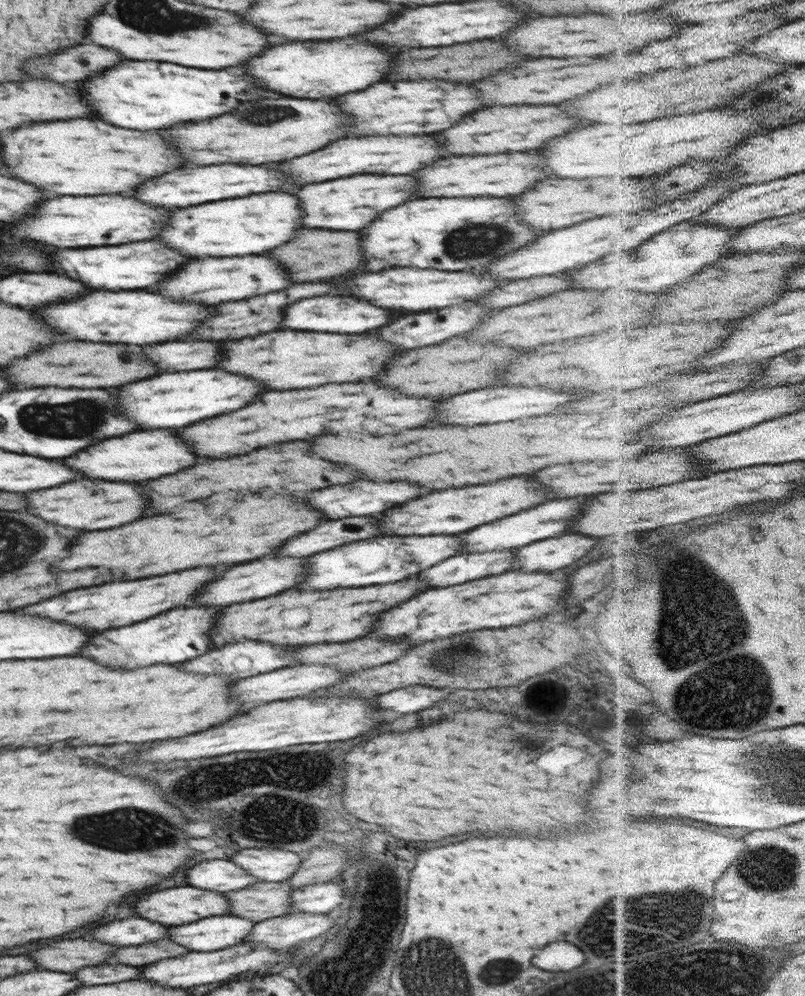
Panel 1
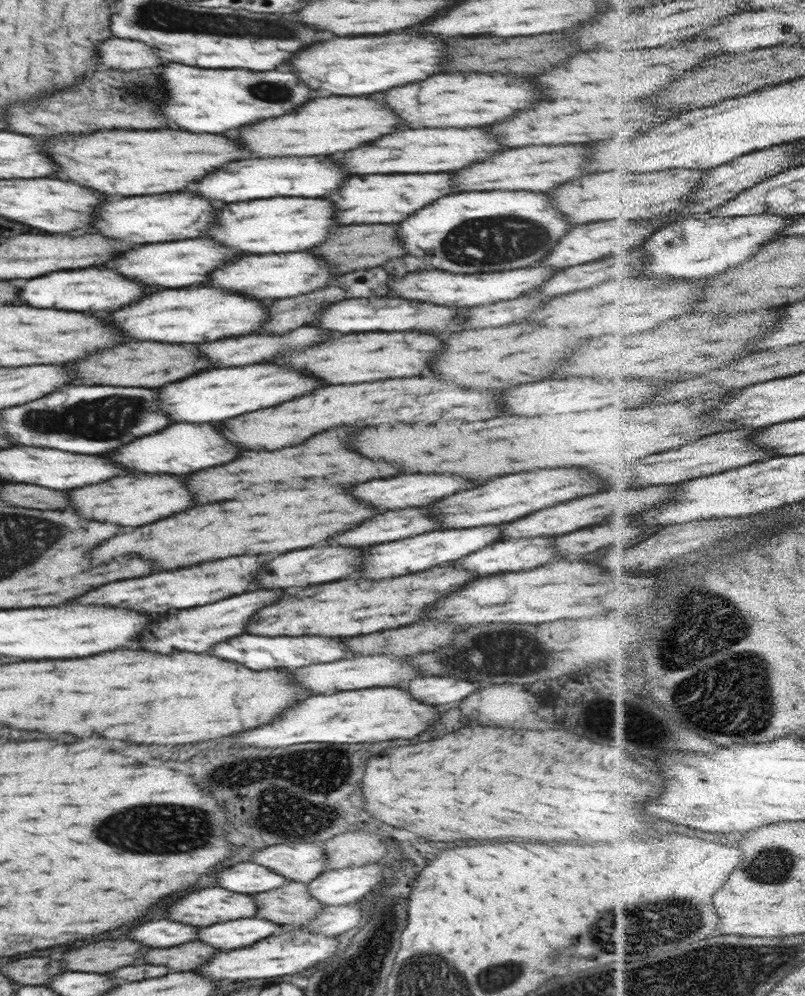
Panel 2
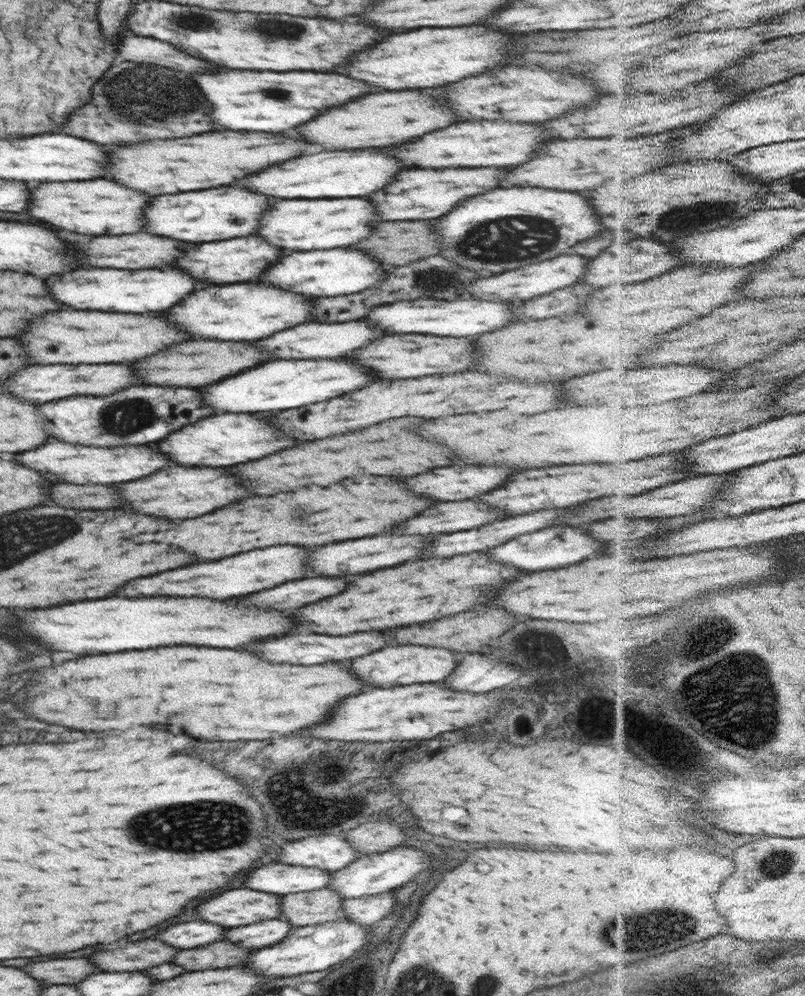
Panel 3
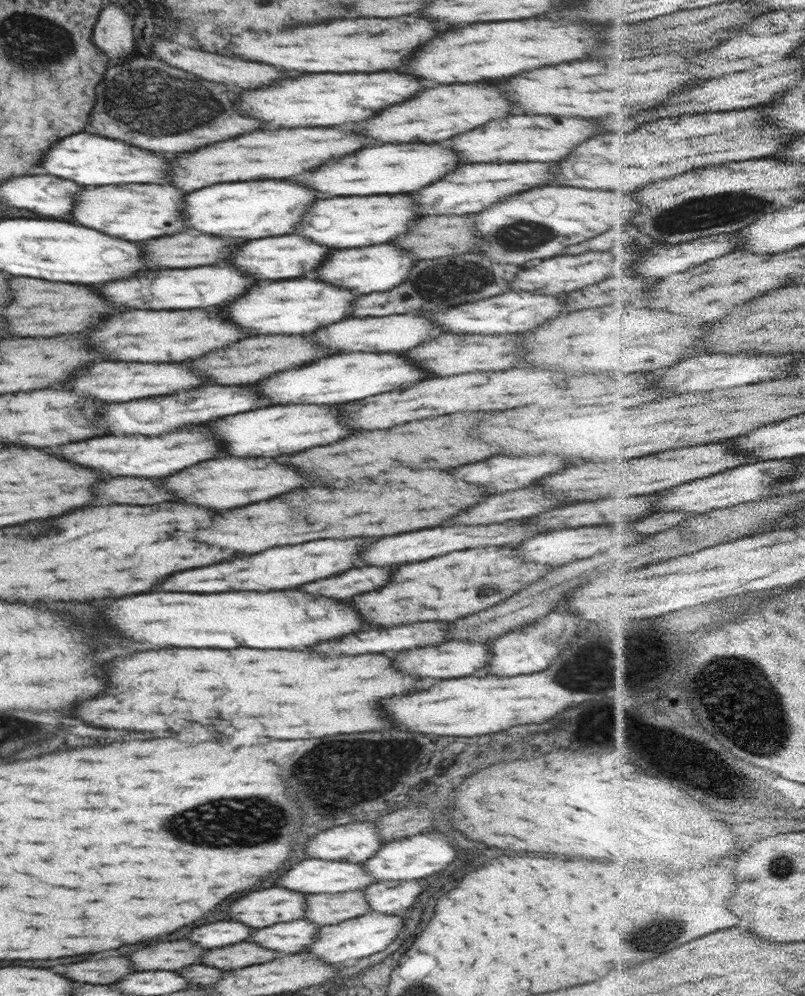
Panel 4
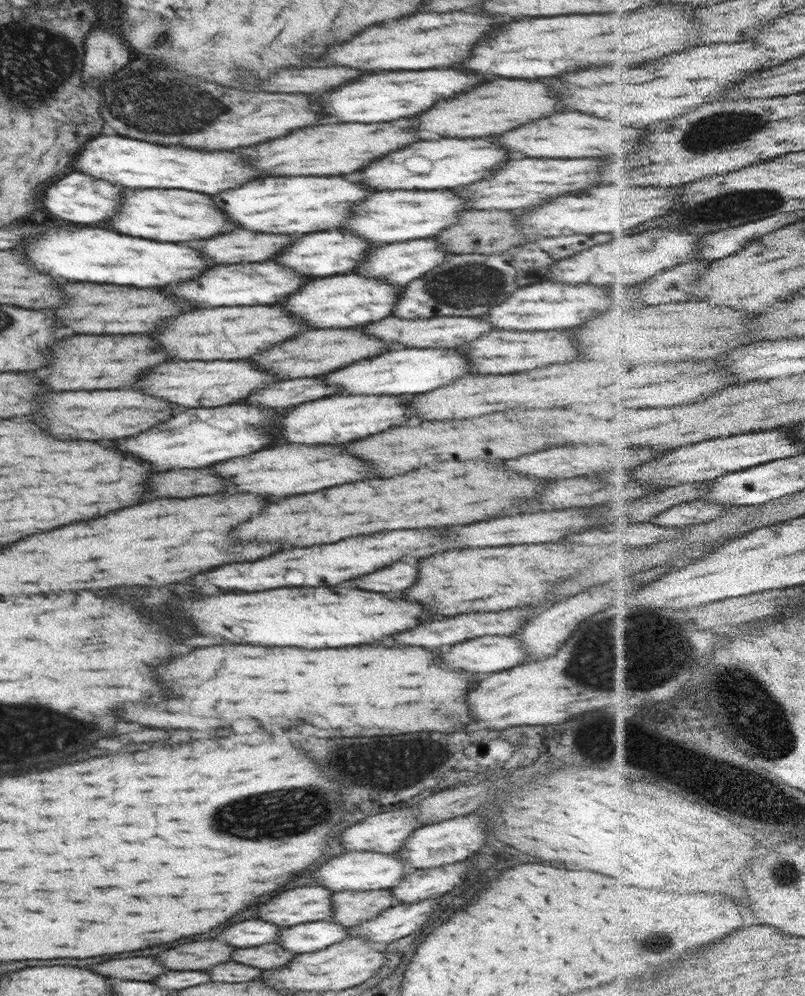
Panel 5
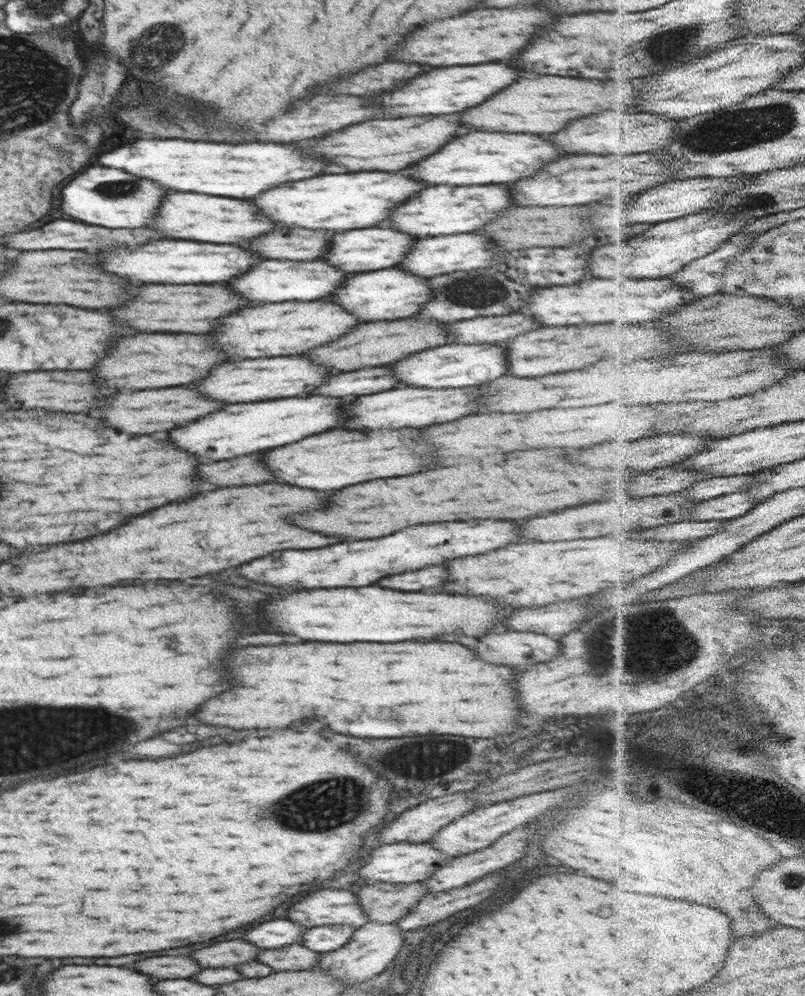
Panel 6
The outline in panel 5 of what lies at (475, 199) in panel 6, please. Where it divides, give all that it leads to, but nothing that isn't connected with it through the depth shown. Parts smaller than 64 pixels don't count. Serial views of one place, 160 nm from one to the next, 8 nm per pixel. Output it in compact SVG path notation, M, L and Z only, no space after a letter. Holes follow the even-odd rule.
M386 190L356 204L350 220L342 228L370 242L392 244L435 237L446 226L452 226L462 210L466 210L466 202L452 190Z

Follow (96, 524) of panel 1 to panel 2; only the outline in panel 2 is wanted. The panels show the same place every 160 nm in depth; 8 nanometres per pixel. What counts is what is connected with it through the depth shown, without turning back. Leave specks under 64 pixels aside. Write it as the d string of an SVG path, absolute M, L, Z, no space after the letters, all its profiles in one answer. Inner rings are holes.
M136 474L136 476L110 478L100 484L90 484L90 486L70 490L68 498L72 502L72 510L80 516L88 516L98 522L112 522L120 526L140 526L190 508L192 496L184 486L186 486L184 480L176 476Z

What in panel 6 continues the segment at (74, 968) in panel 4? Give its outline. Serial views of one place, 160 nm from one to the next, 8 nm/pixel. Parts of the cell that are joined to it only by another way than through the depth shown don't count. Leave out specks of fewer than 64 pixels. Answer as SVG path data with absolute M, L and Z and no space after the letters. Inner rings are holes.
M172 956L146 958L142 962L132 964L130 968L138 970L142 974L148 974L148 976L162 978L162 980L166 980L166 978L190 978L192 974L202 970L196 962L192 962L186 956L178 956L178 958L172 958Z

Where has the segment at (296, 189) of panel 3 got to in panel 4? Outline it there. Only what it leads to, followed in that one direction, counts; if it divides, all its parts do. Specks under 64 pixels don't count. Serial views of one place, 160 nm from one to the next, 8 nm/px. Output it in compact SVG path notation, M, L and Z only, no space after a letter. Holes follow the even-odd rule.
M384 144L374 148L364 148L352 154L346 154L346 158L330 160L318 170L310 170L302 176L294 176L290 180L310 188L318 190L326 196L372 196L376 194L402 194L402 192L414 192L420 190L432 182L438 182L446 172L456 168L456 154L452 150L446 150L440 144Z

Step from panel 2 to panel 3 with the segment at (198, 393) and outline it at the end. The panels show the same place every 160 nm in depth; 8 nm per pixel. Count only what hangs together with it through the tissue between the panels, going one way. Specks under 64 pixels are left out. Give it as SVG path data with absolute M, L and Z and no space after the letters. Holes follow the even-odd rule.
M272 360L262 366L244 370L242 374L204 386L200 388L200 392L204 396L204 404L214 406L216 414L226 414L226 412L252 414L252 412L288 410L288 408L308 406L314 402L324 402L342 396L346 392L358 390L362 388L362 384L368 386L370 382L376 382L376 378L370 378L370 372L366 368L362 370L360 364L354 362L348 364L348 360Z

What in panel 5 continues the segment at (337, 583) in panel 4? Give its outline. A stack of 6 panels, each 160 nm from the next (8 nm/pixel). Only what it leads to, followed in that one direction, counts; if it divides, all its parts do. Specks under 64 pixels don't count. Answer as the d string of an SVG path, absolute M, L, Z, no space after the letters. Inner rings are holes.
M394 562L358 580L350 580L352 586L370 592L400 592L416 582L416 568L404 562Z

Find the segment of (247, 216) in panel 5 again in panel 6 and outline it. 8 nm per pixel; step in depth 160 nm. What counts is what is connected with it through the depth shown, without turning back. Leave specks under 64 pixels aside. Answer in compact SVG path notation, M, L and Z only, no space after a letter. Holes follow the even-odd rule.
M356 172L356 174L328 174L298 182L288 182L270 188L250 202L266 216L283 227L302 227L312 230L367 229L382 224L406 198L424 190L422 182L404 174L390 172Z

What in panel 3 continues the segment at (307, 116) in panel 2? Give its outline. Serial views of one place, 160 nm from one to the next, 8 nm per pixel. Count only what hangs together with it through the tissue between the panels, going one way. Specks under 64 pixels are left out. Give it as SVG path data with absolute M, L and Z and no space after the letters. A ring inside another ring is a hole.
M434 88L430 90L402 90L402 92L380 92L380 94L368 94L368 96L362 96L352 102L346 102L342 108L336 106L336 108L328 108L326 112L322 112L318 118L310 120L308 124L302 124L294 130L288 130L284 132L286 136L290 138L302 138L310 144L318 144L322 146L324 150L362 150L362 148L382 148L382 146L396 146L396 144L402 144L398 142L400 138L406 140L406 142L412 142L414 138L430 132L430 130L438 130L438 128L446 128L454 122L454 114L450 114L450 108L444 108L444 106L436 106L434 104Z

